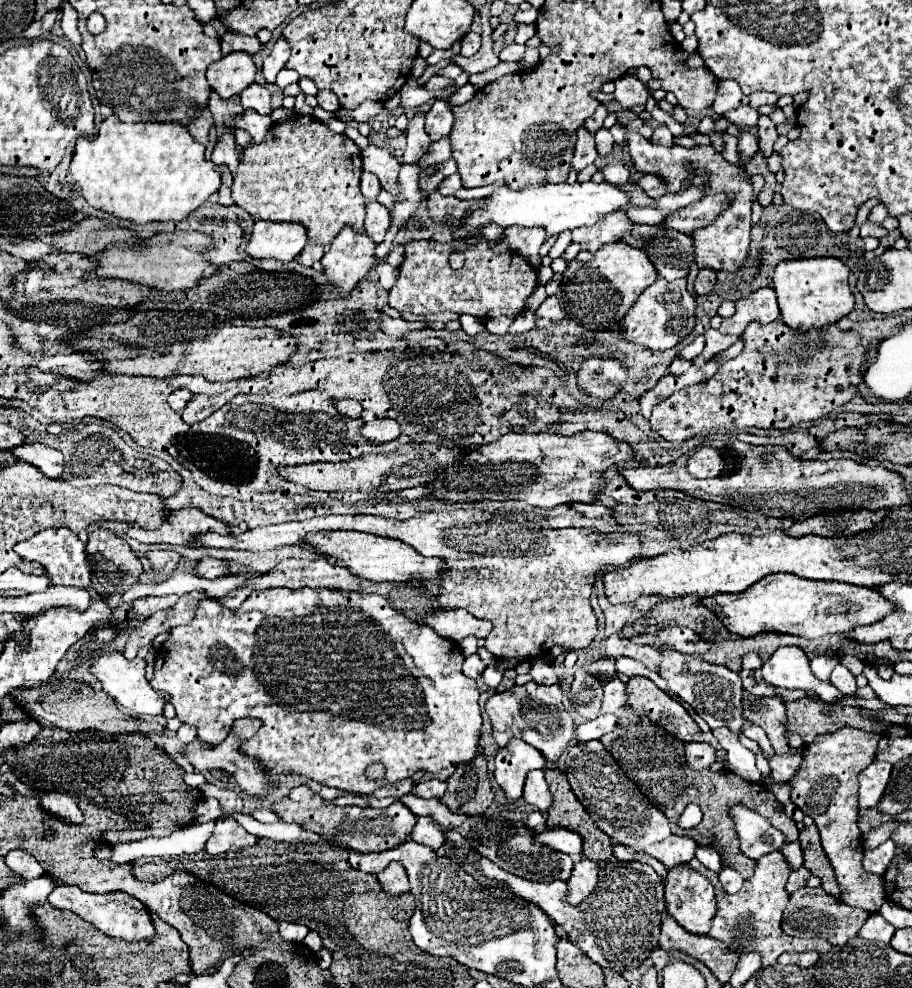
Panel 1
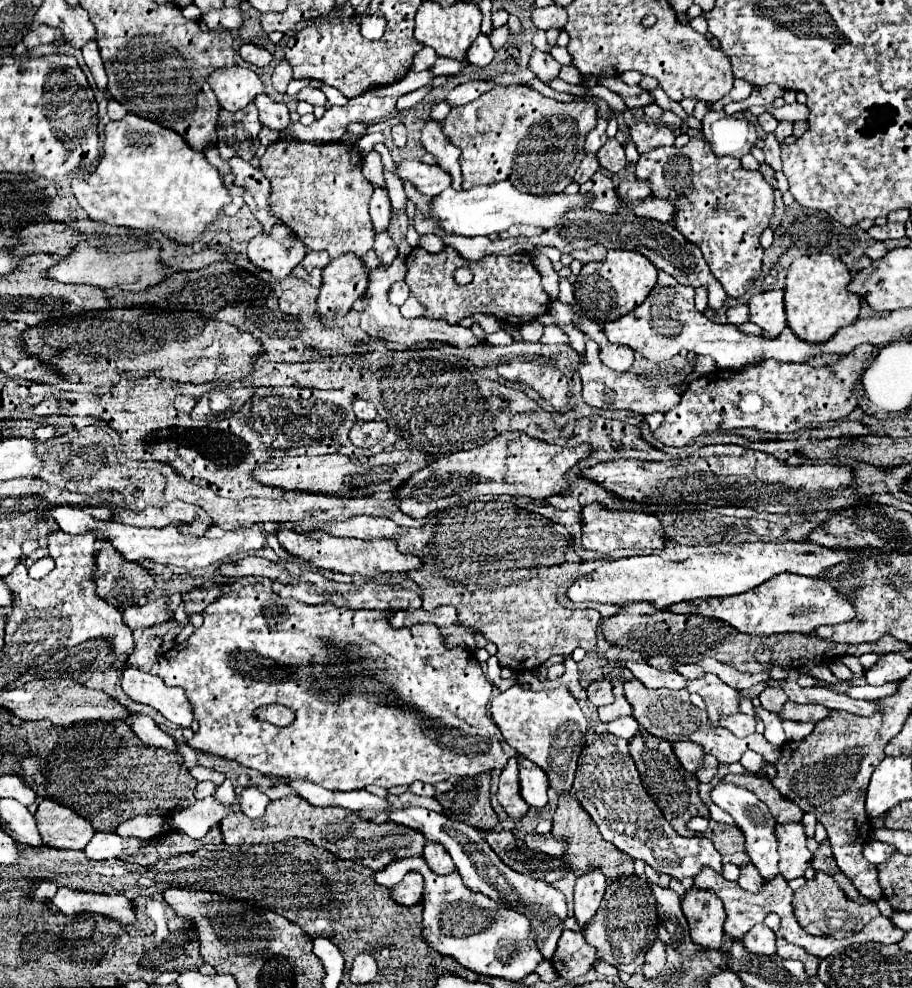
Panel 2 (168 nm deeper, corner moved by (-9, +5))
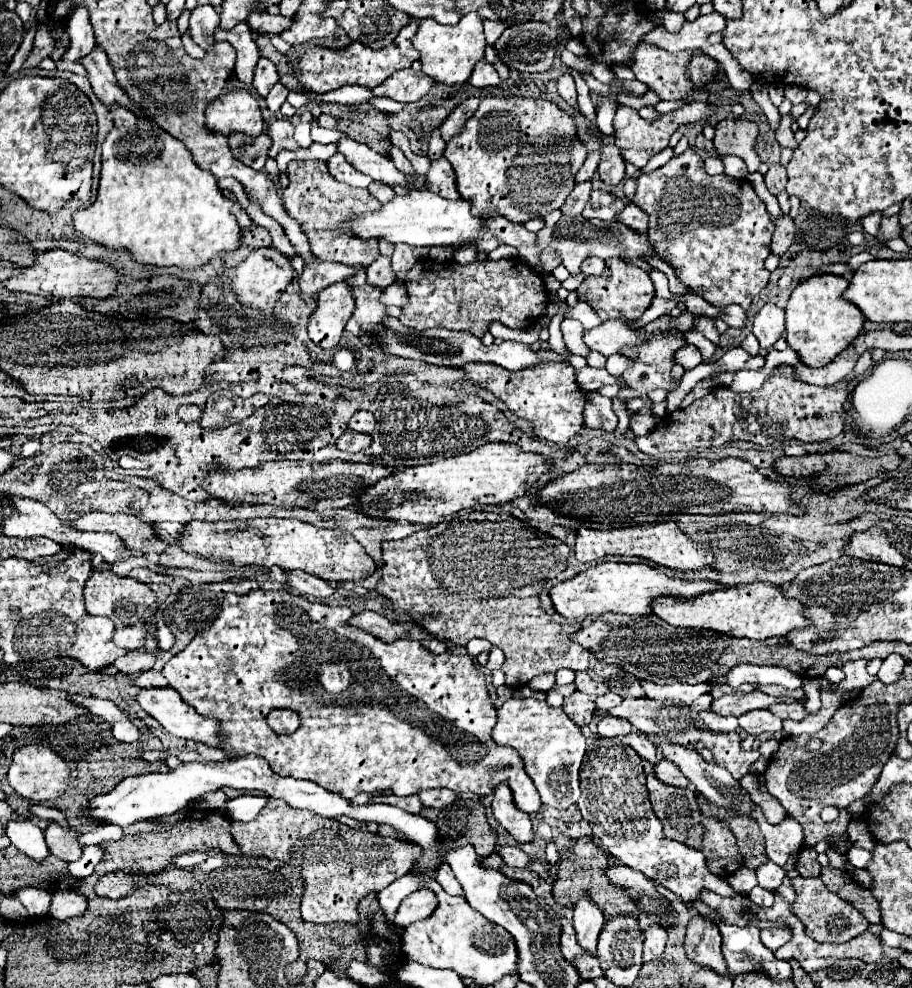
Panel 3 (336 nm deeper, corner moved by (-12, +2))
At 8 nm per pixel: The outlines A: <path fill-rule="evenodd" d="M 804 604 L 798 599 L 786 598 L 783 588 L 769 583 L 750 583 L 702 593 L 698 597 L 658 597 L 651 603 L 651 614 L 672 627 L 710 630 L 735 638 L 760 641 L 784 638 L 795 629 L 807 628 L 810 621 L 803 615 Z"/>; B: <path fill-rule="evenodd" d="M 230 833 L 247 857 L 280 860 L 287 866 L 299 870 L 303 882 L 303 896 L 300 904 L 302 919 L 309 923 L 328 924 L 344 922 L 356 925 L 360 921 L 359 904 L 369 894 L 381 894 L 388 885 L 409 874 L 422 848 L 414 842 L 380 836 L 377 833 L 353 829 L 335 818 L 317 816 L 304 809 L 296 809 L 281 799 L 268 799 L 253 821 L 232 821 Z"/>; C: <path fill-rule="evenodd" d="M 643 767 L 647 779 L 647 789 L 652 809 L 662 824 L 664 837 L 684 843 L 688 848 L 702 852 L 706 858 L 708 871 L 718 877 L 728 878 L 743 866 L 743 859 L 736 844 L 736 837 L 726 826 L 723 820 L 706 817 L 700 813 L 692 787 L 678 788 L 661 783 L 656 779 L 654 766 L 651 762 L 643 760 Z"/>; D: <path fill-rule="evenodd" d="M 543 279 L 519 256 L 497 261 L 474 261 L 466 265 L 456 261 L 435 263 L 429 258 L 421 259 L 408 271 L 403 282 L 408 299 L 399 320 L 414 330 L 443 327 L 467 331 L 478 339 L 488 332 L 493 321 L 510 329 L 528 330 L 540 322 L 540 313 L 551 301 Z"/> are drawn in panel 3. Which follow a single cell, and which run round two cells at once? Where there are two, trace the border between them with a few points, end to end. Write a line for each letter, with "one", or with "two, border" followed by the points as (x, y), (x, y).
A: one
B: one
C: one
D: one

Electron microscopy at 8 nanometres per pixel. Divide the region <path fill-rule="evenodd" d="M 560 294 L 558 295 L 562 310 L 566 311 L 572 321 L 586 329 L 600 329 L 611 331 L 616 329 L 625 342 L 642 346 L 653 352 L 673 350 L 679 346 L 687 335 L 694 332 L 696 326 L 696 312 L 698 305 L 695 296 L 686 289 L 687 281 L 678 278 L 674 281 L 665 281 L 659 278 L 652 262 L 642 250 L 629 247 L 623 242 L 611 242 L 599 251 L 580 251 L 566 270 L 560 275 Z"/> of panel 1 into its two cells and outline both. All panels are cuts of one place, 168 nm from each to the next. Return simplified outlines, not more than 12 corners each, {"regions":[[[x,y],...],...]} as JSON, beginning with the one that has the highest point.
{"regions":[[[642,250],[580,251],[560,275],[562,310],[616,329],[657,272]],[[656,278],[616,327],[625,342],[673,350],[694,332],[687,281]]]}

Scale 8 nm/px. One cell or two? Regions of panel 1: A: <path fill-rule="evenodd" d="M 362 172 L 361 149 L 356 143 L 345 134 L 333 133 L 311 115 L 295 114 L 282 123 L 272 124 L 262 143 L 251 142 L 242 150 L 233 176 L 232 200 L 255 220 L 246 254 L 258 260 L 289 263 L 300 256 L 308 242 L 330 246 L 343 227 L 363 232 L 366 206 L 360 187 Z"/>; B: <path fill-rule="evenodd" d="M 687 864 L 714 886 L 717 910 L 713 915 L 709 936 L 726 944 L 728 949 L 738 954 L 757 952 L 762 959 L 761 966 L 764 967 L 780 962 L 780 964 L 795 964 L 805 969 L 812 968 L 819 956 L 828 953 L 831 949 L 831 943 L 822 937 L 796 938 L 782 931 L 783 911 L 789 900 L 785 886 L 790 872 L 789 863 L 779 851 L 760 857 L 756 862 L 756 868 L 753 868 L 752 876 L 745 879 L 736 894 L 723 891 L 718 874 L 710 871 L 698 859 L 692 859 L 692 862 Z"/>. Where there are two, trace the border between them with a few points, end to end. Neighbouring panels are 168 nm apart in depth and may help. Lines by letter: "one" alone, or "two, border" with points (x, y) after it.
A: two, border (255, 221), (263, 219), (268, 221), (297, 222), (304, 229), (309, 241)
B: two, border (819, 955), (814, 950), (787, 951), (777, 961)

